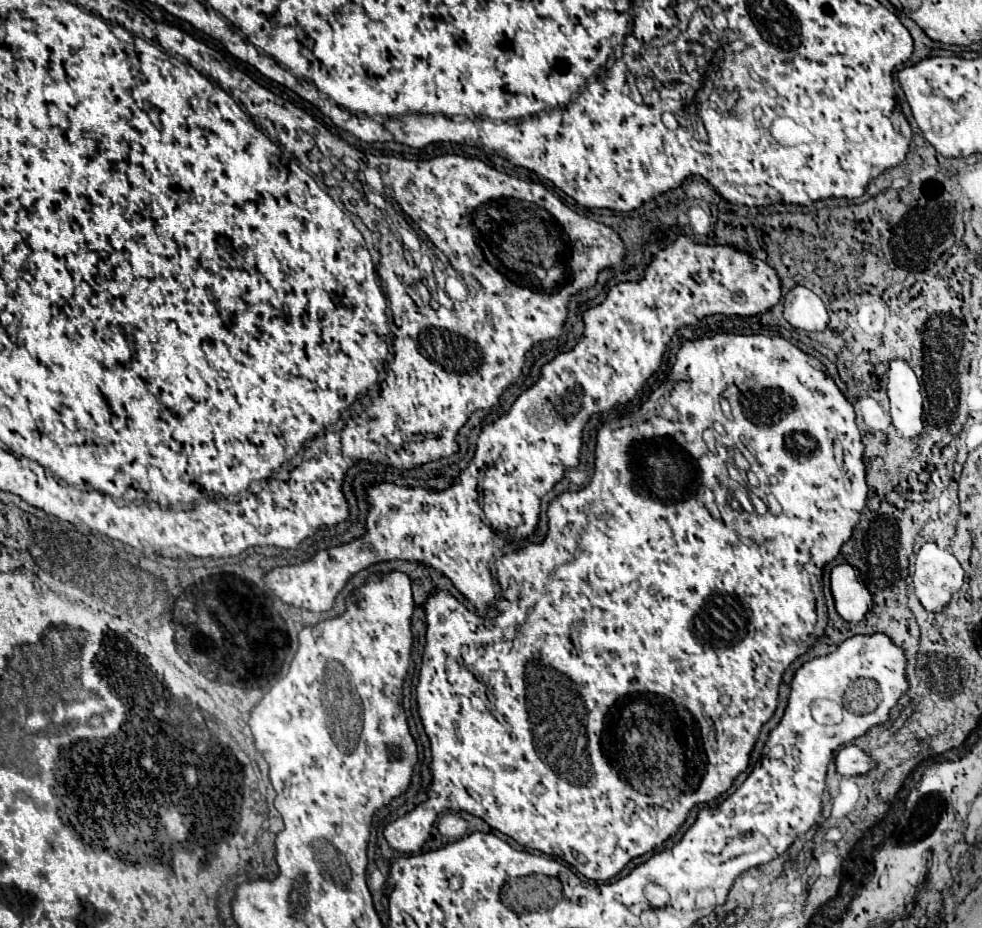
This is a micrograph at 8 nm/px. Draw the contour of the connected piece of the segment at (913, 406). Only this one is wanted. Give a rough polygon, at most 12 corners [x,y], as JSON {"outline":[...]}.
{"outline":[[908,362],[888,368],[894,428],[912,440],[922,432],[922,392]]}

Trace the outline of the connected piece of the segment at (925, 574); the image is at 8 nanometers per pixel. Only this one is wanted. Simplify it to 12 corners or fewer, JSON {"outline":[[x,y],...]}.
{"outline":[[934,542],[916,554],[920,604],[940,614],[960,590],[960,562]]}

